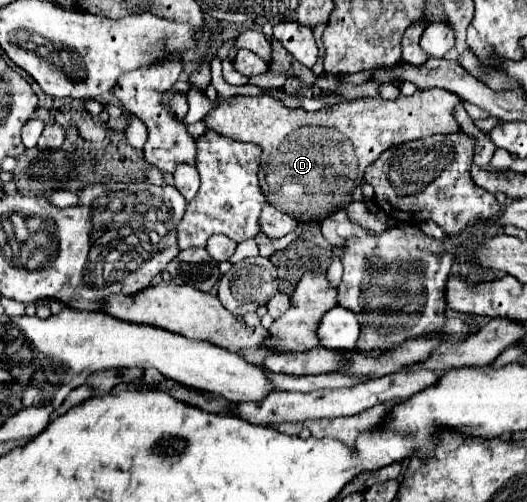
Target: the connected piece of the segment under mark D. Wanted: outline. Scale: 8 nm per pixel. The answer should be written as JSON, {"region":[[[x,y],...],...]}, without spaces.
{"region":[[[417,89],[413,97],[401,95],[395,101],[381,97],[355,99],[315,113],[287,109],[267,95],[233,95],[217,103],[203,121],[207,131],[259,145],[259,185],[267,201],[299,223],[311,223],[323,221],[329,213],[351,203],[355,187],[363,181],[365,167],[377,161],[385,149],[411,139],[461,131],[453,117],[457,105],[461,105],[461,99],[445,89]]]}

